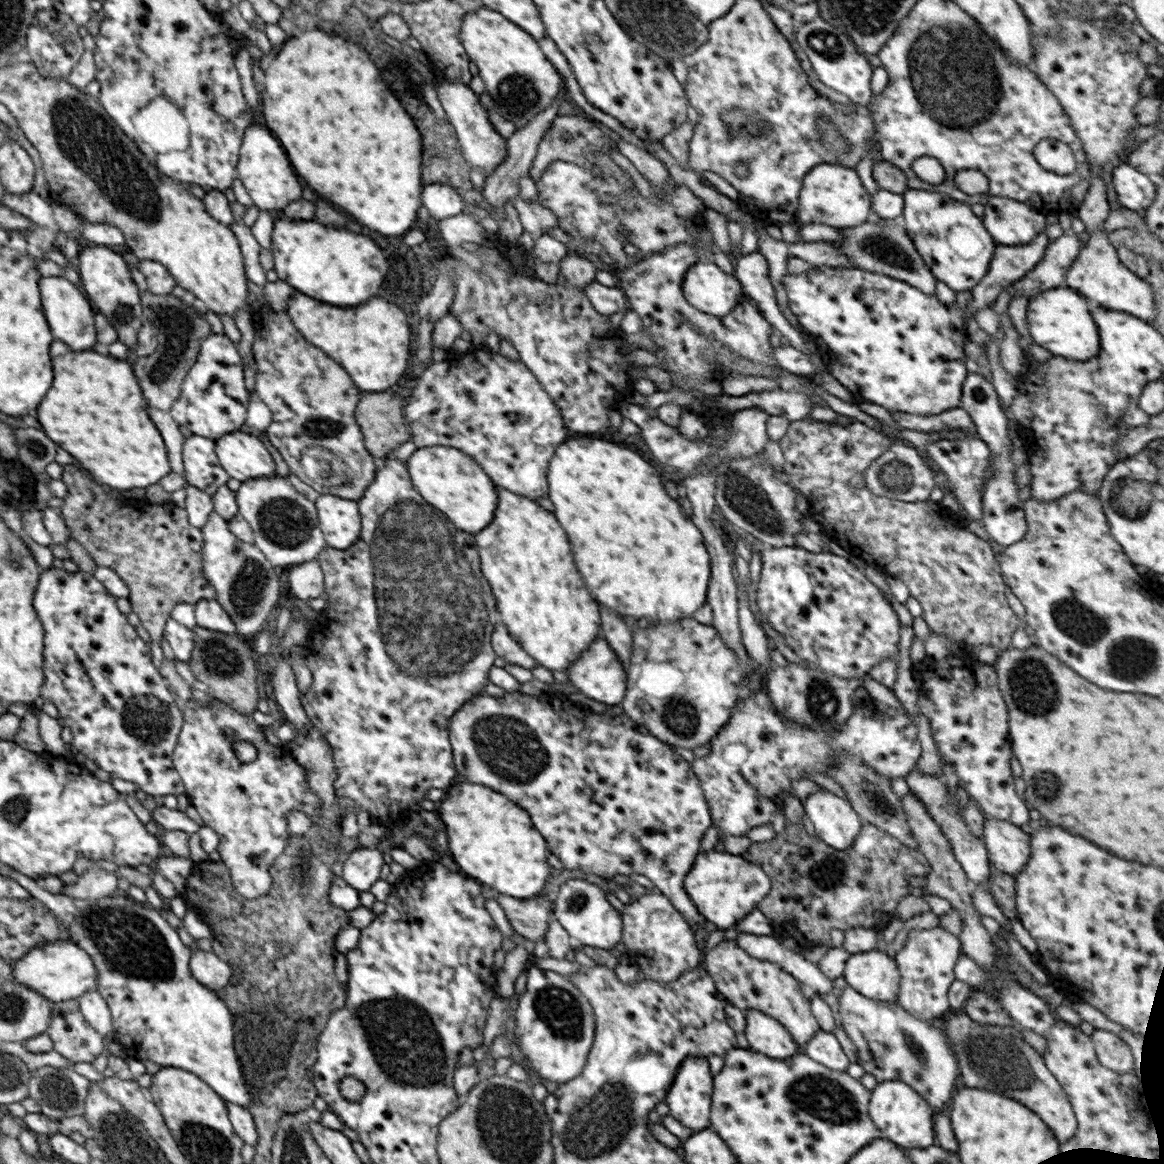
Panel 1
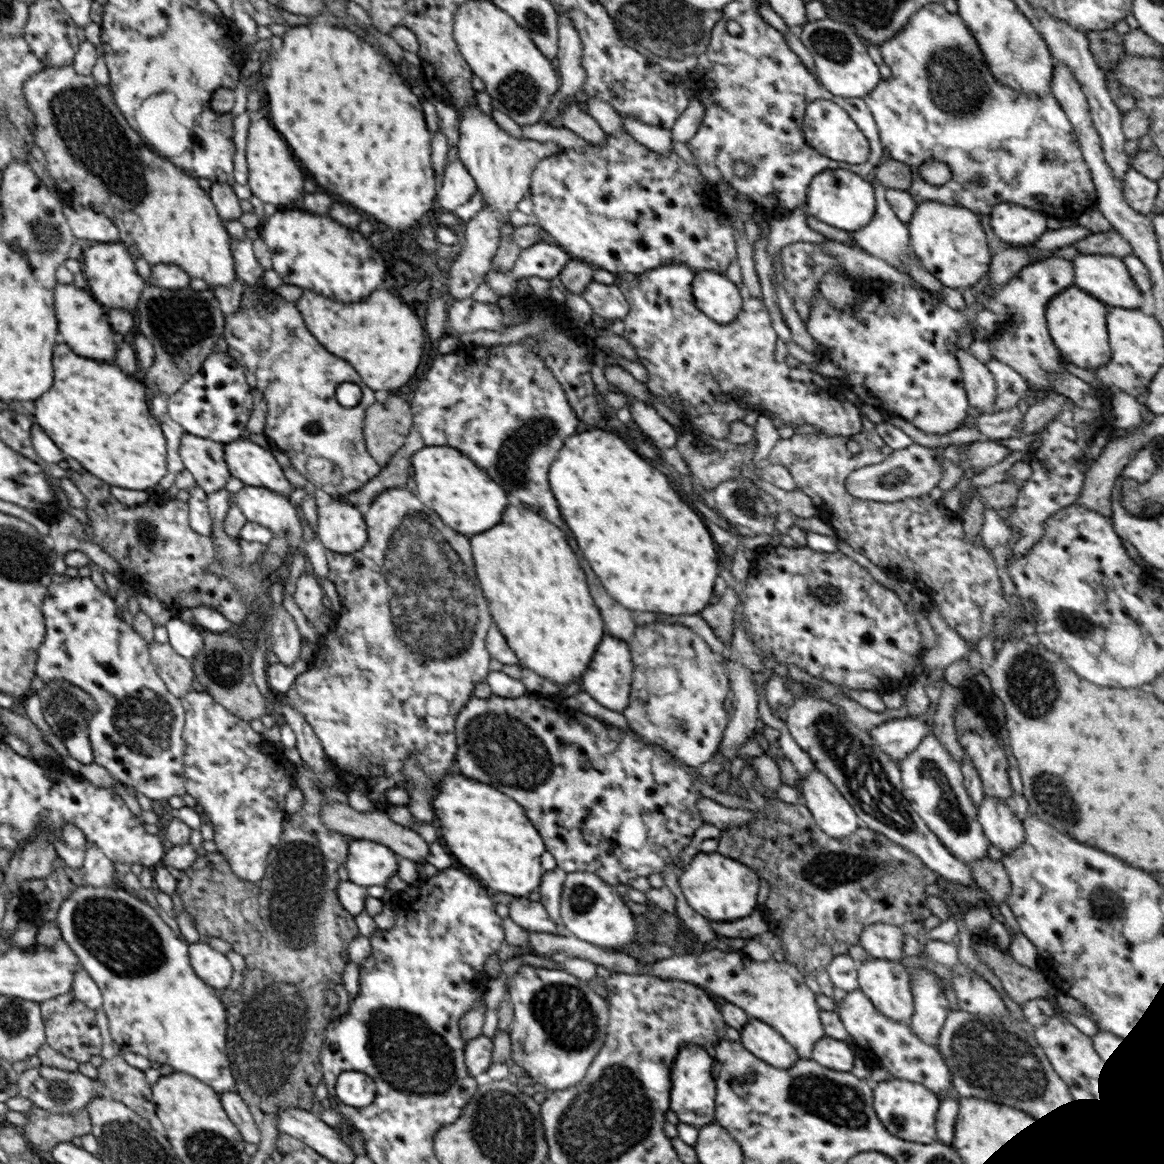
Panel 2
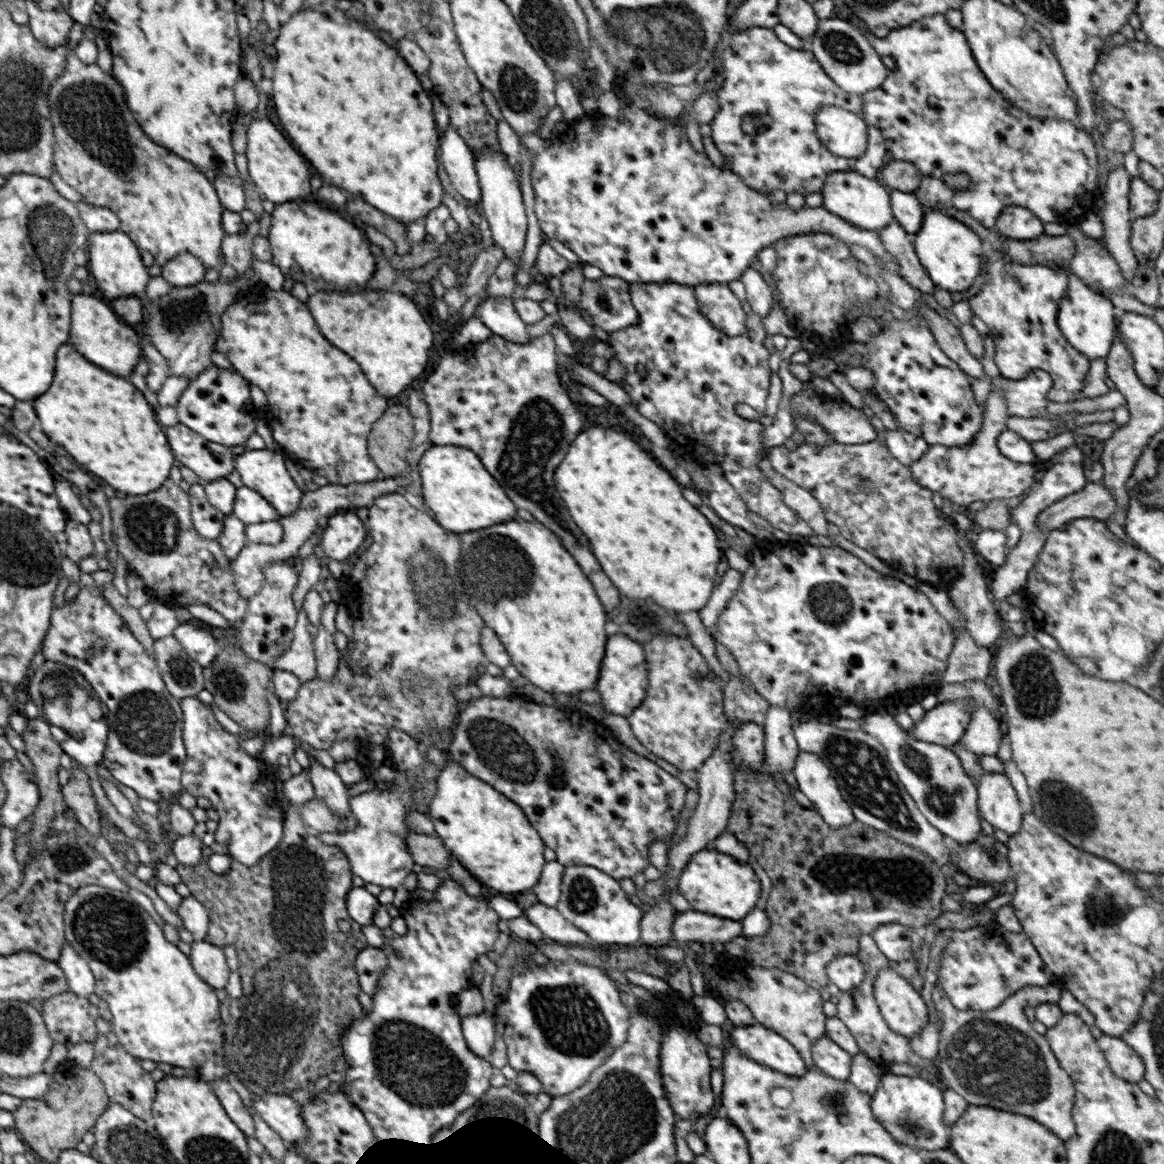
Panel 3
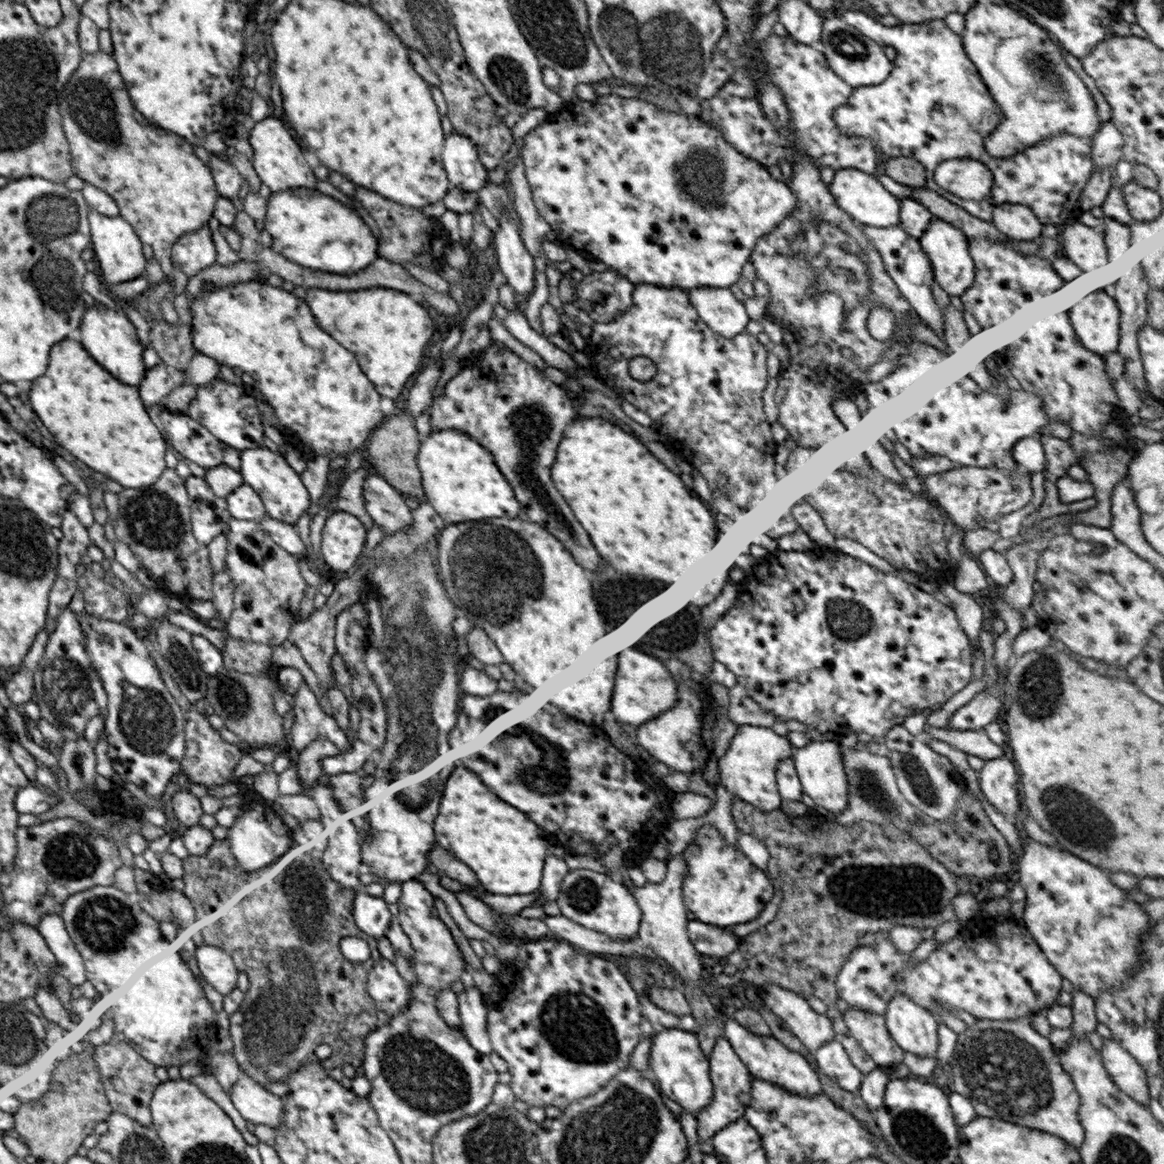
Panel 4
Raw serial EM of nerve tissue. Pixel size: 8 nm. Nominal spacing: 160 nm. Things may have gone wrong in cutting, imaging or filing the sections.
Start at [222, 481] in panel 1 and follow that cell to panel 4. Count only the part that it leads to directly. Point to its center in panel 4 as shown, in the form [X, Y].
[190, 438]

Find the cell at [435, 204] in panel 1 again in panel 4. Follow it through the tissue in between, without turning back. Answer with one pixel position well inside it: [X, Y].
[467, 172]

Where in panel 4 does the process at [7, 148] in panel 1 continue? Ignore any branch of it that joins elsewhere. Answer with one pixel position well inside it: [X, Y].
[22, 249]

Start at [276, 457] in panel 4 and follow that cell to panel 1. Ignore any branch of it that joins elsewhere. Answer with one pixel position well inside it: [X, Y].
[243, 457]

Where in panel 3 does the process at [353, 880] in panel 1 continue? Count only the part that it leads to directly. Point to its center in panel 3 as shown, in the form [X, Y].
[377, 849]

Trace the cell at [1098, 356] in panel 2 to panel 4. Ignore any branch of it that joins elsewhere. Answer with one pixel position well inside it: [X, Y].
[1096, 318]

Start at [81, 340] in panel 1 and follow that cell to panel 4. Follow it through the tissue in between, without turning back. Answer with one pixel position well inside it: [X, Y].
[110, 336]

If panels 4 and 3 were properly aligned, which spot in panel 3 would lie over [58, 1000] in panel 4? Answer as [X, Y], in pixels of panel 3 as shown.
[60, 1003]

